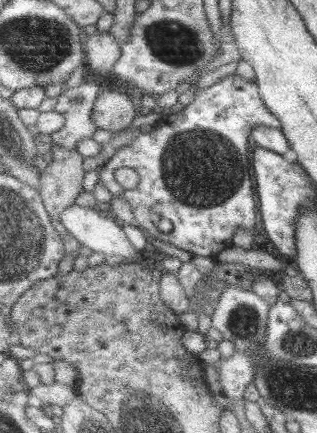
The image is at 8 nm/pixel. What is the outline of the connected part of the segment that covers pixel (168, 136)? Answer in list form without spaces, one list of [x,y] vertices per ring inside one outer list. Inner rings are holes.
[[[239,74],[227,75],[225,78],[221,79],[218,83],[211,85],[206,88],[197,88],[194,94],[193,101],[185,106],[181,111],[172,114],[164,114],[163,117],[153,124],[153,129],[150,132],[139,132],[135,139],[133,139],[129,144],[126,144],[122,147],[119,147],[112,157],[109,158],[108,162],[101,168],[99,168],[99,181],[104,187],[113,195],[113,197],[122,197],[127,201],[135,215],[135,220],[138,223],[140,229],[145,229],[149,235],[159,239],[163,243],[173,245],[174,247],[180,248],[187,253],[190,253],[191,256],[201,256],[201,257],[210,257],[213,258],[219,252],[223,253],[223,250],[228,250],[234,246],[233,238],[237,233],[237,230],[241,228],[246,230],[251,230],[255,228],[257,224],[257,194],[256,182],[253,182],[253,174],[251,174],[251,164],[247,158],[249,154],[249,138],[251,138],[251,128],[257,128],[257,126],[271,126],[271,128],[281,129],[283,128],[282,122],[267,108],[266,102],[263,100],[263,95],[260,93],[260,86],[256,80],[247,80]],[[121,167],[134,168],[139,172],[141,176],[141,182],[137,188],[132,190],[126,190],[123,186],[117,181],[115,177],[115,170]],[[152,214],[159,214],[163,216],[167,221],[168,226],[159,229],[152,220]]]

